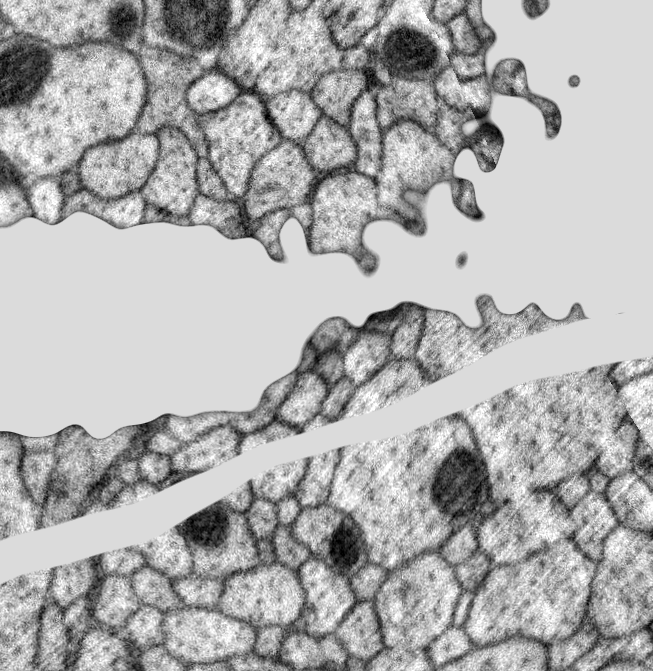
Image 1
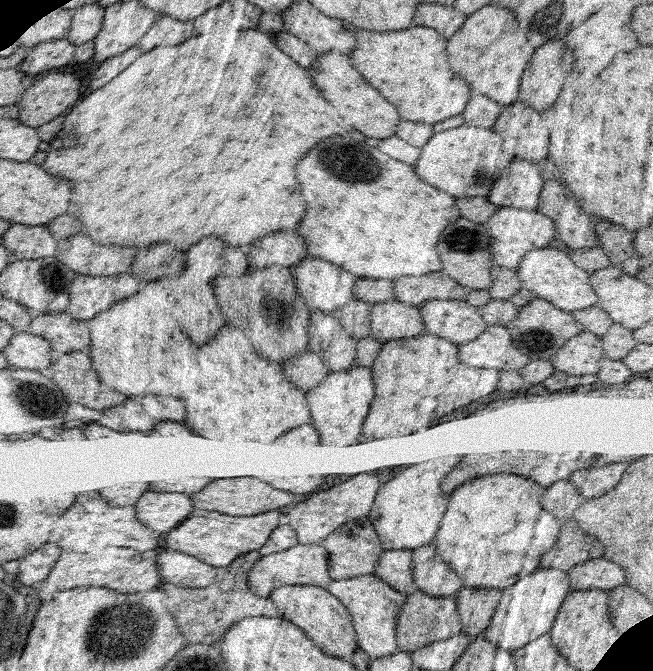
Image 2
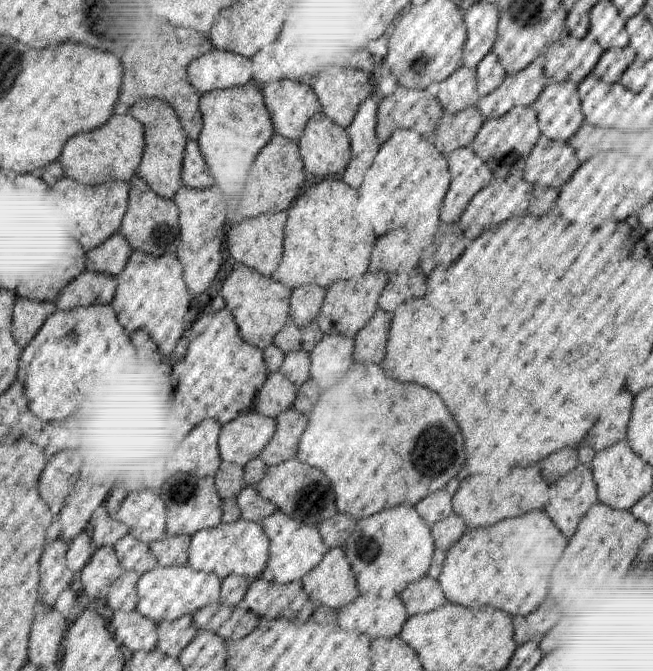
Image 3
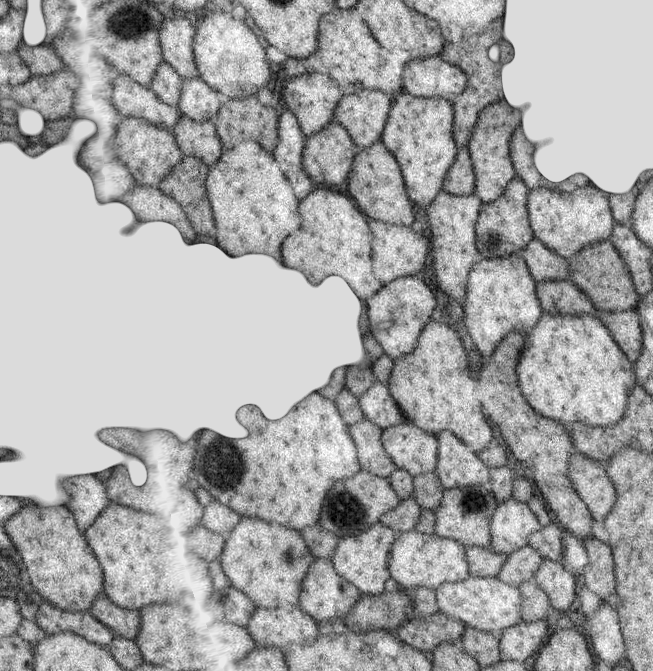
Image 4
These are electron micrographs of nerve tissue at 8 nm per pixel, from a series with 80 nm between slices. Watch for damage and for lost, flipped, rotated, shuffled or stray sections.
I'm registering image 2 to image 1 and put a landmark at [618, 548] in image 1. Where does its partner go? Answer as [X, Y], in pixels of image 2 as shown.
[325, 0]

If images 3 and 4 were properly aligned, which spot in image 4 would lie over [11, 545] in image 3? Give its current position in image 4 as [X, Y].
[643, 553]

